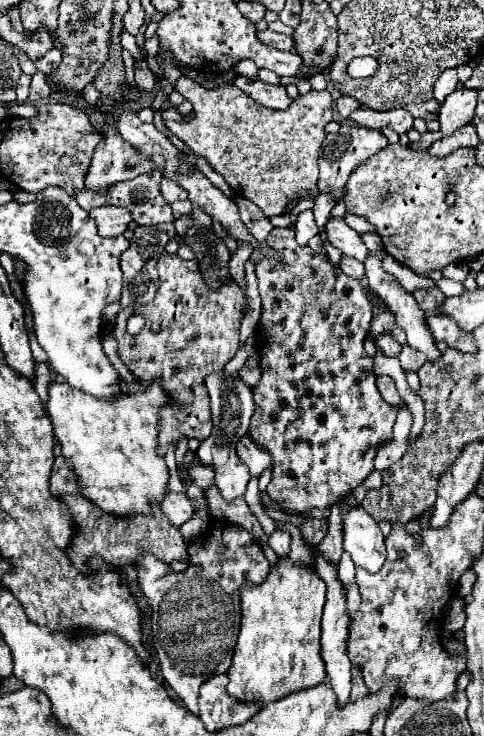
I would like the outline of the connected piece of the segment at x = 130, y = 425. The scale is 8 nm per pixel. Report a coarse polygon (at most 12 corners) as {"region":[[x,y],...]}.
{"region":[[49,384],[45,412],[79,492],[151,514],[161,386],[97,400]]}

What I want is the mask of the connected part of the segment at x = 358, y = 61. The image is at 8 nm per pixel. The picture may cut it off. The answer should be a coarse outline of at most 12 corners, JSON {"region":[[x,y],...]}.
{"region":[[355,58],[349,64],[353,78],[367,78],[377,70],[373,58]]}

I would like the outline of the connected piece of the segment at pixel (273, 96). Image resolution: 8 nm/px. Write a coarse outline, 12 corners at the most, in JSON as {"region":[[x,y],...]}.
{"region":[[235,76],[231,84],[255,102],[285,110],[293,102],[285,86]]}

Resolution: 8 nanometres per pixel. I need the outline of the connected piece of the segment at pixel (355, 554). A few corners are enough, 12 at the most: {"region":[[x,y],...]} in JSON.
{"region":[[361,508],[343,514],[343,550],[367,572],[385,562],[377,522]]}

